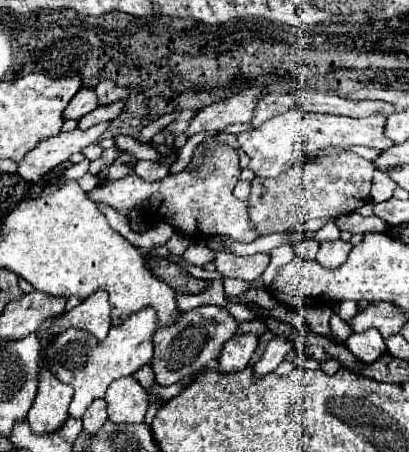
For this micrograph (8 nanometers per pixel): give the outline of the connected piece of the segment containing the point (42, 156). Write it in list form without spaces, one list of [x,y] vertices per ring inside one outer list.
[[[102,122],[100,126],[92,126],[88,130],[72,130],[40,142],[40,146],[32,148],[18,162],[18,174],[22,178],[28,178],[30,184],[46,188],[48,174],[58,164],[66,162],[74,152],[82,152],[86,146],[94,144],[106,128],[108,128],[108,122]]]

